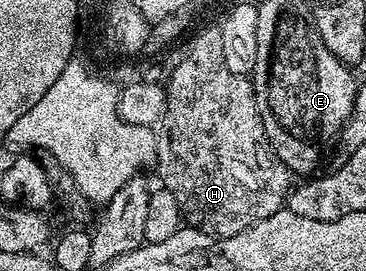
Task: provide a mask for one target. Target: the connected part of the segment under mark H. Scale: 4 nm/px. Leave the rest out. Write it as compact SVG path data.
M219 26L205 31L204 35L192 35L189 40L188 48L183 49L166 82L168 100L166 113L158 124L154 168L164 182L163 190L174 193L183 222L225 239L250 230L258 221L282 210L290 195L290 172L266 137L251 78L226 69Z

